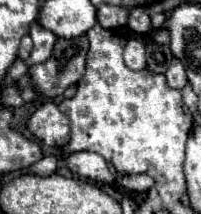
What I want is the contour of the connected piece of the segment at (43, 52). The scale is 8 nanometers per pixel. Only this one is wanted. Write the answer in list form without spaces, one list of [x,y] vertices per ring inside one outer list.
[[[36,22],[30,28],[30,36],[32,36],[34,46],[32,46],[30,58],[26,60],[28,68],[32,68],[34,64],[40,64],[40,62],[46,62],[52,56],[52,48],[56,42],[56,36],[50,30],[44,30],[42,26],[38,26]]]

